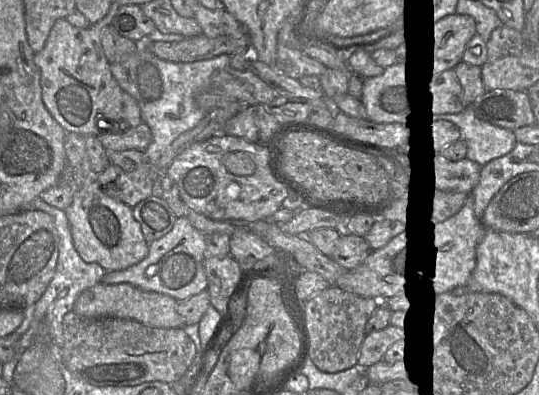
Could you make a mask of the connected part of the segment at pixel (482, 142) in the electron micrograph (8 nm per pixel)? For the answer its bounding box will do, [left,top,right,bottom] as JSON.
[432,106,516,166]

